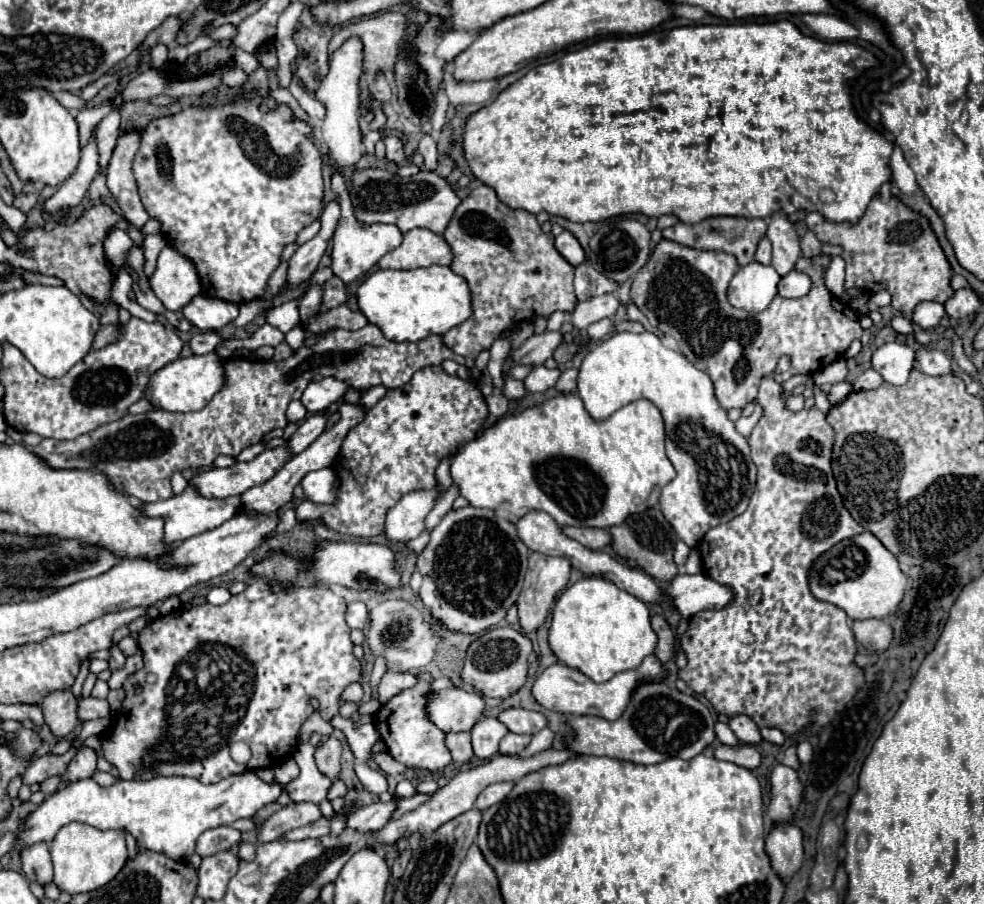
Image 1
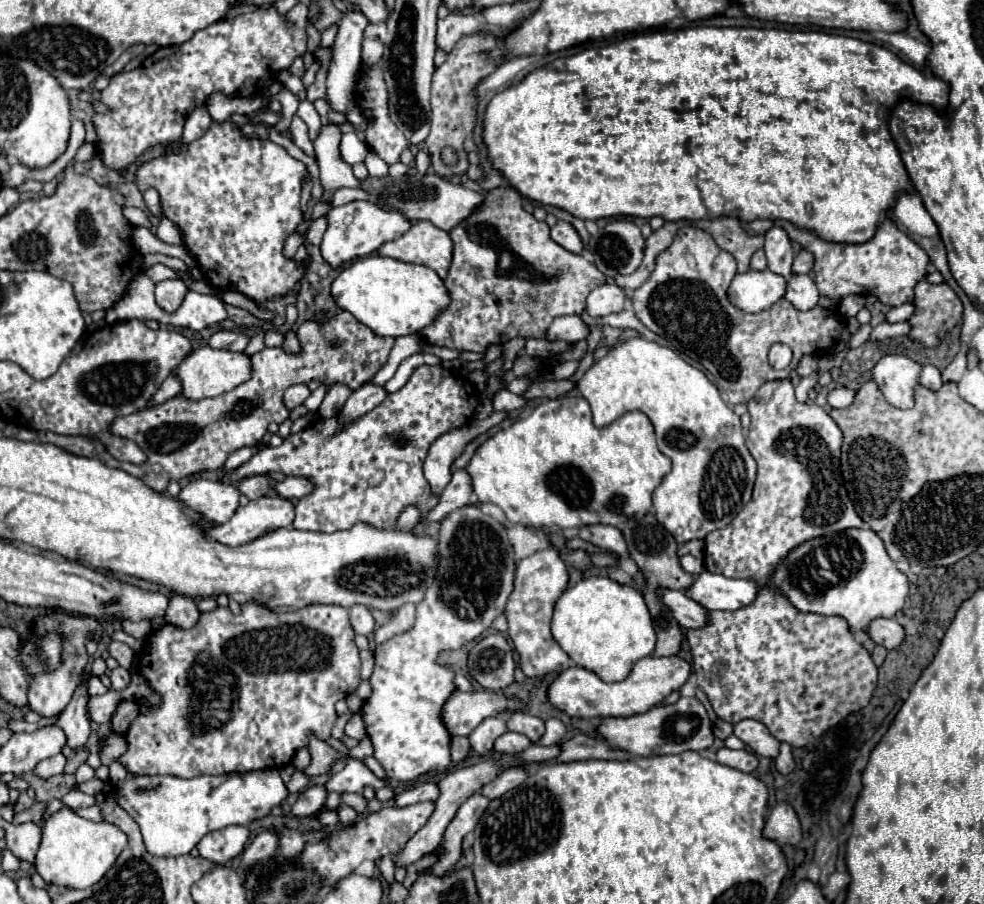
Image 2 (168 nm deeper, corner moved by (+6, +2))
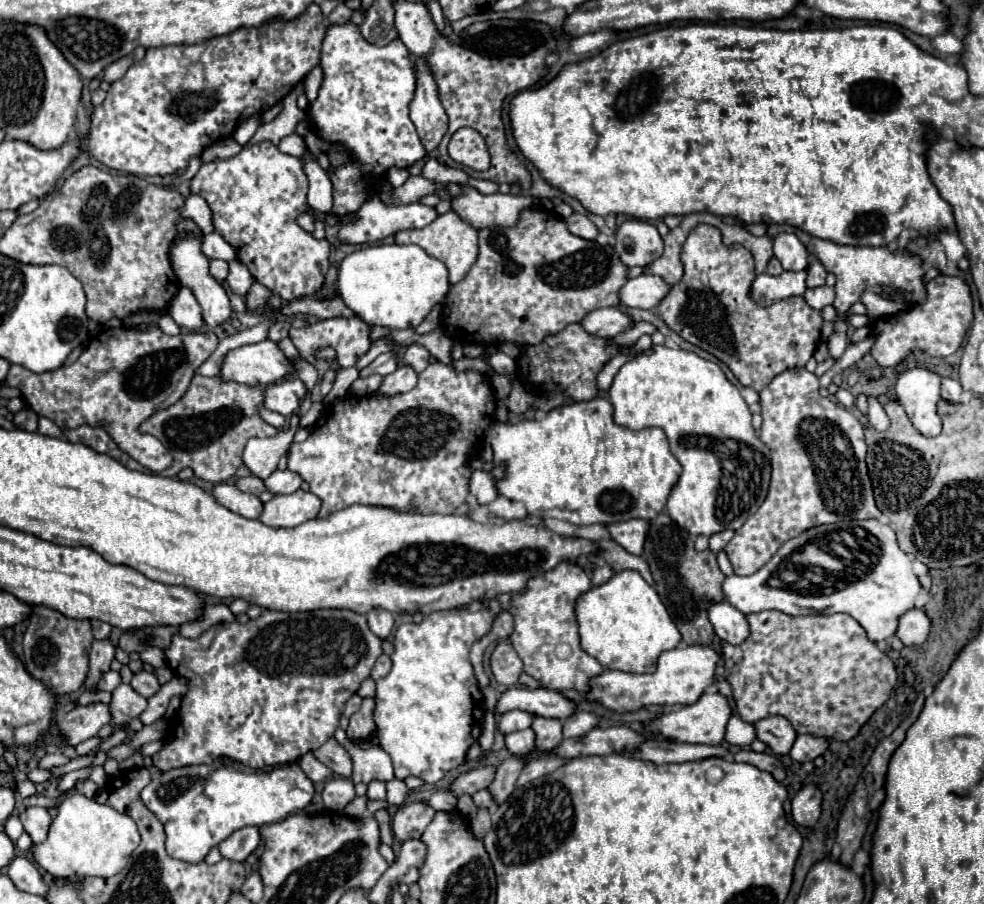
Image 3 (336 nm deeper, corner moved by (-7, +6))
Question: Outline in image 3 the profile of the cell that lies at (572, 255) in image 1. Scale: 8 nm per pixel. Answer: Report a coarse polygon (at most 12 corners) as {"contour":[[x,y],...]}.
{"contour":[[572,214],[568,230],[584,240],[594,240],[598,228],[582,214]]}

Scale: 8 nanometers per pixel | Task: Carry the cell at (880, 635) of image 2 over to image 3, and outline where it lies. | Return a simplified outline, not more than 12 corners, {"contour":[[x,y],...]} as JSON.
{"contour":[[912,608],[900,618],[896,634],[904,646],[924,644],[930,618]]}

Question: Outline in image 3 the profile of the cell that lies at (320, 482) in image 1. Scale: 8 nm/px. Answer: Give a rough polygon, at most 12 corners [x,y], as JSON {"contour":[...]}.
{"contour":[[276,470],[264,480],[274,496],[292,494],[302,478],[292,470]]}

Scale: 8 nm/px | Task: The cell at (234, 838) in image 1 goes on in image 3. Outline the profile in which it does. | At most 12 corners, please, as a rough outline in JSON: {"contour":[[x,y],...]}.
{"contour":[[246,826],[220,844],[224,858],[244,862],[260,844],[258,828]]}

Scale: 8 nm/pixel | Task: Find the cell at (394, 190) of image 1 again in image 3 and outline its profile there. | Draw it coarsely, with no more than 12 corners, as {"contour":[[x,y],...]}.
{"contour":[[470,186],[452,210],[478,230],[516,226],[532,196],[484,196]]}

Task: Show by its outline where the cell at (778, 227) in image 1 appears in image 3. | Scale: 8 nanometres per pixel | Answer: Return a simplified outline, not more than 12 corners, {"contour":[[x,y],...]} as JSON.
{"contour":[[796,234],[774,238],[784,270],[808,268],[808,250]]}

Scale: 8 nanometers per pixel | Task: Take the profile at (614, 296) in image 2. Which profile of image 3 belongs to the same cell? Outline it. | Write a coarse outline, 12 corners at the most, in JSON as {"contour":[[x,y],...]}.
{"contour":[[642,274],[622,286],[630,308],[652,310],[672,286],[660,276]]}

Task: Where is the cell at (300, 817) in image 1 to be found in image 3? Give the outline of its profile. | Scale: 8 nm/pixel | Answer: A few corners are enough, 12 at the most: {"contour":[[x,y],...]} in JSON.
{"contour":[[346,778],[326,782],[324,806],[342,812],[356,798]]}

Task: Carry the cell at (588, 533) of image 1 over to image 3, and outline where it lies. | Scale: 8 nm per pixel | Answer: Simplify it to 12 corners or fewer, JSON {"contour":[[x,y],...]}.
{"contour":[[648,520],[608,526],[612,540],[632,554],[642,554]]}

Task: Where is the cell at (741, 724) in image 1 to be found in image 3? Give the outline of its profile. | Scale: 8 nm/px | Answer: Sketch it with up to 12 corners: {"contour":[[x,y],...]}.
{"contour":[[784,716],[758,720],[758,740],[774,754],[790,752],[796,730]]}

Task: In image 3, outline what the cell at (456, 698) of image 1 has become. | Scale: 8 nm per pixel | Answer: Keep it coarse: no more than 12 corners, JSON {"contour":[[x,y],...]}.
{"contour":[[508,688],[496,706],[534,716],[570,718],[576,704],[548,688]]}

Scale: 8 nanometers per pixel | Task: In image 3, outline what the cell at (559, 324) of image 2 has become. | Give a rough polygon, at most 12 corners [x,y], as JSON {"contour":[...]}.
{"contour":[[616,306],[590,312],[586,332],[612,338],[634,326]]}

